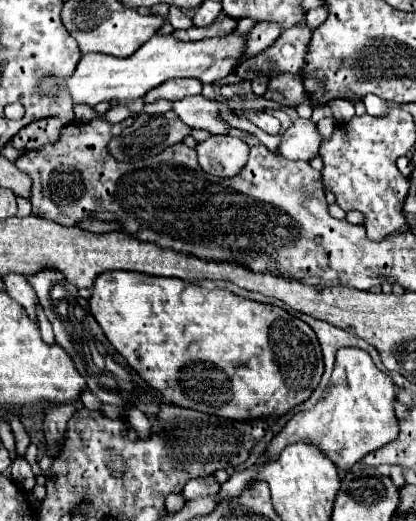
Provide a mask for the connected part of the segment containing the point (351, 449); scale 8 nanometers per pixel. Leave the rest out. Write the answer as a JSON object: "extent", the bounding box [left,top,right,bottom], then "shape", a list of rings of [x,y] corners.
{"extent":[268,347,398,469],"shape":[[[342,347],[336,353],[334,371],[328,387],[318,403],[302,413],[296,413],[286,427],[268,445],[268,457],[276,457],[288,443],[308,439],[316,443],[336,467],[350,469],[364,455],[384,447],[398,435],[398,419],[394,415],[396,385],[382,373],[372,357],[356,347]]]}

